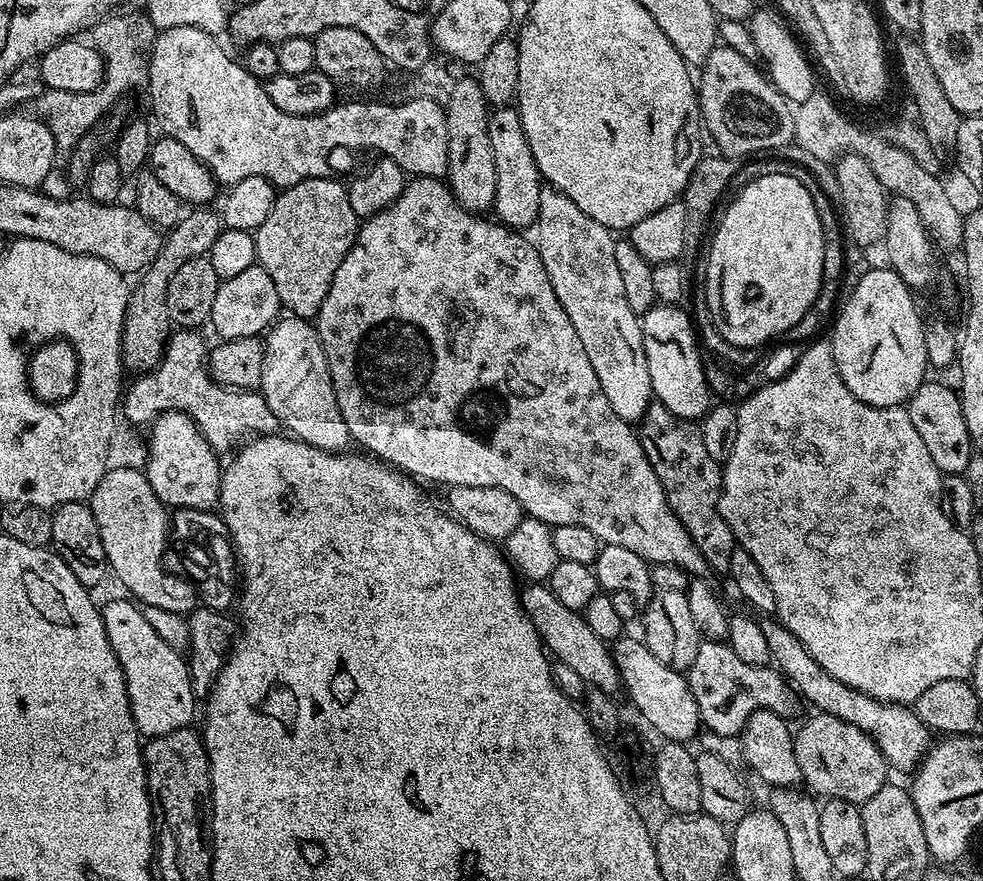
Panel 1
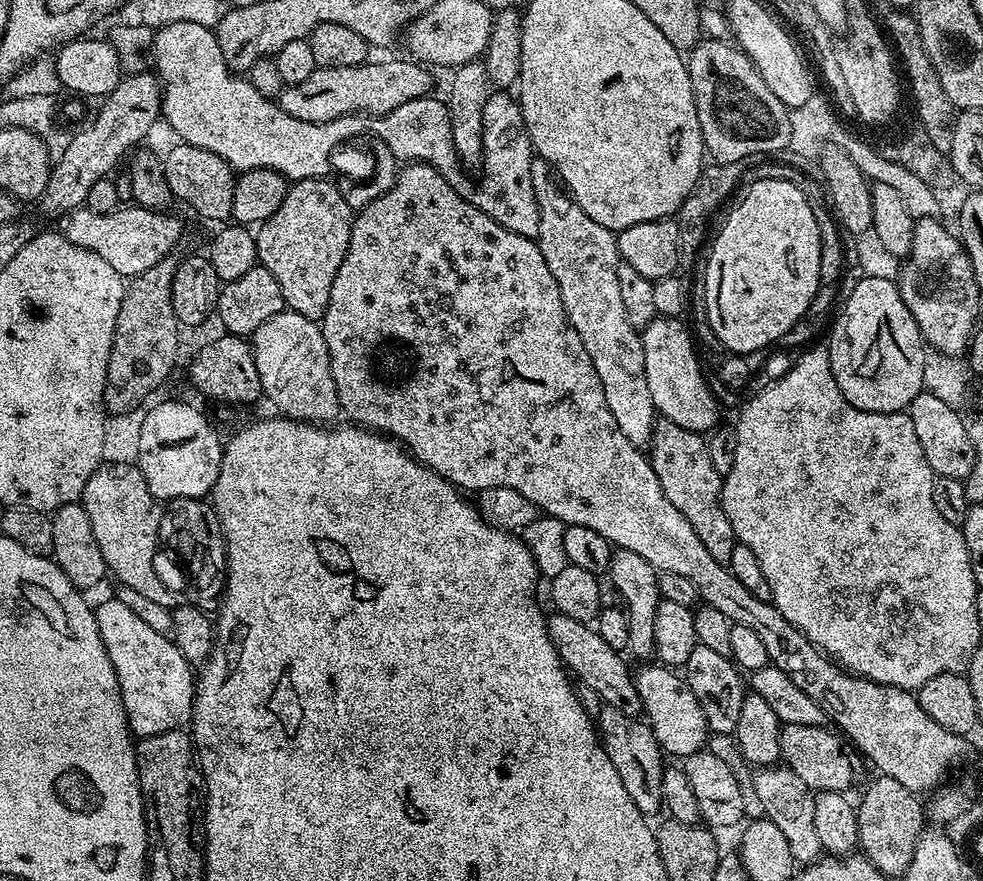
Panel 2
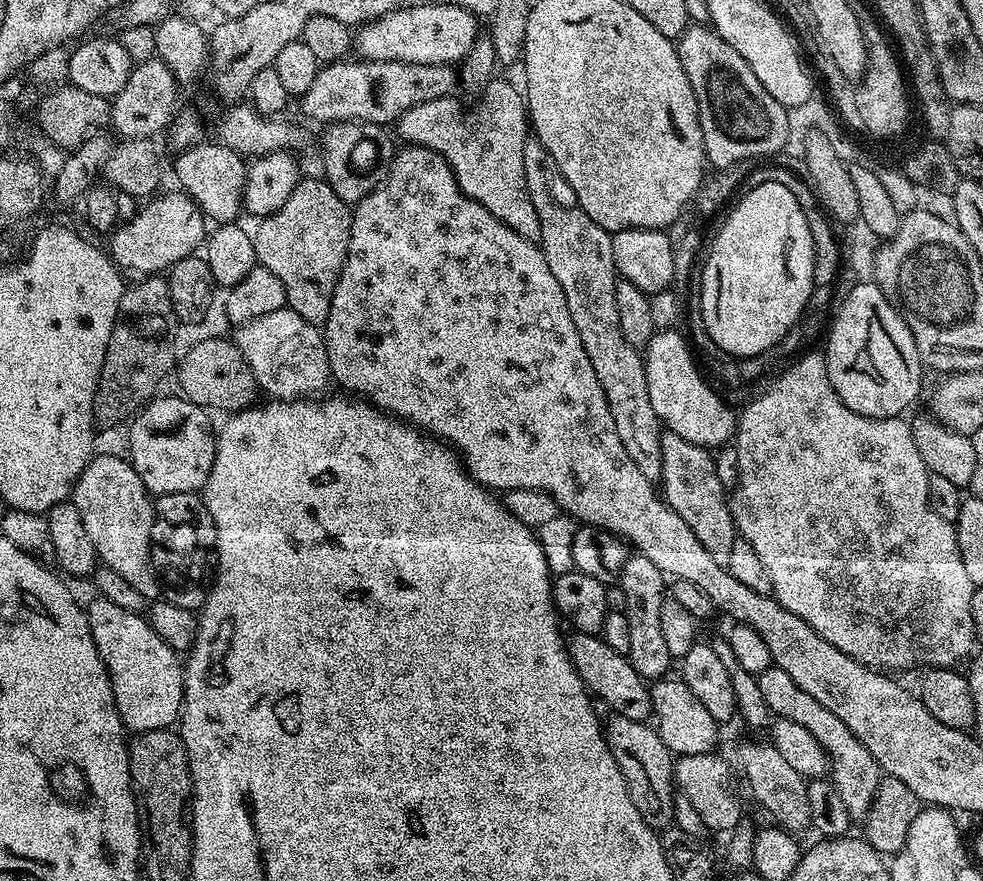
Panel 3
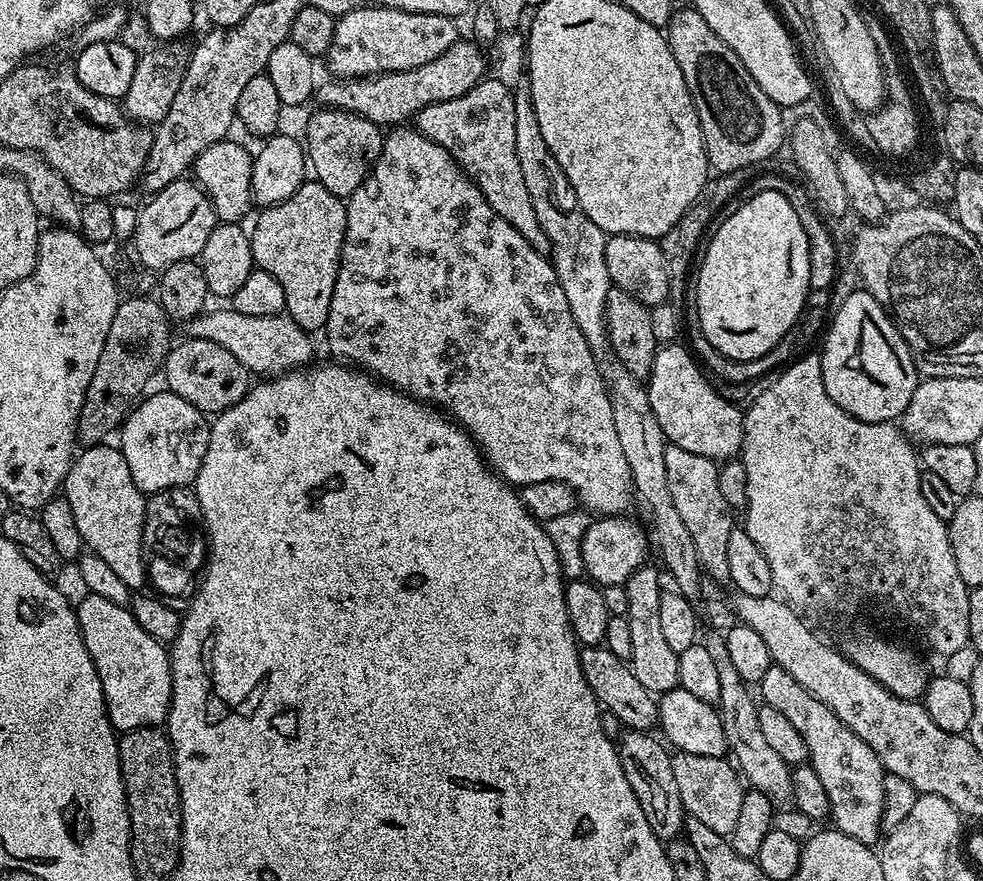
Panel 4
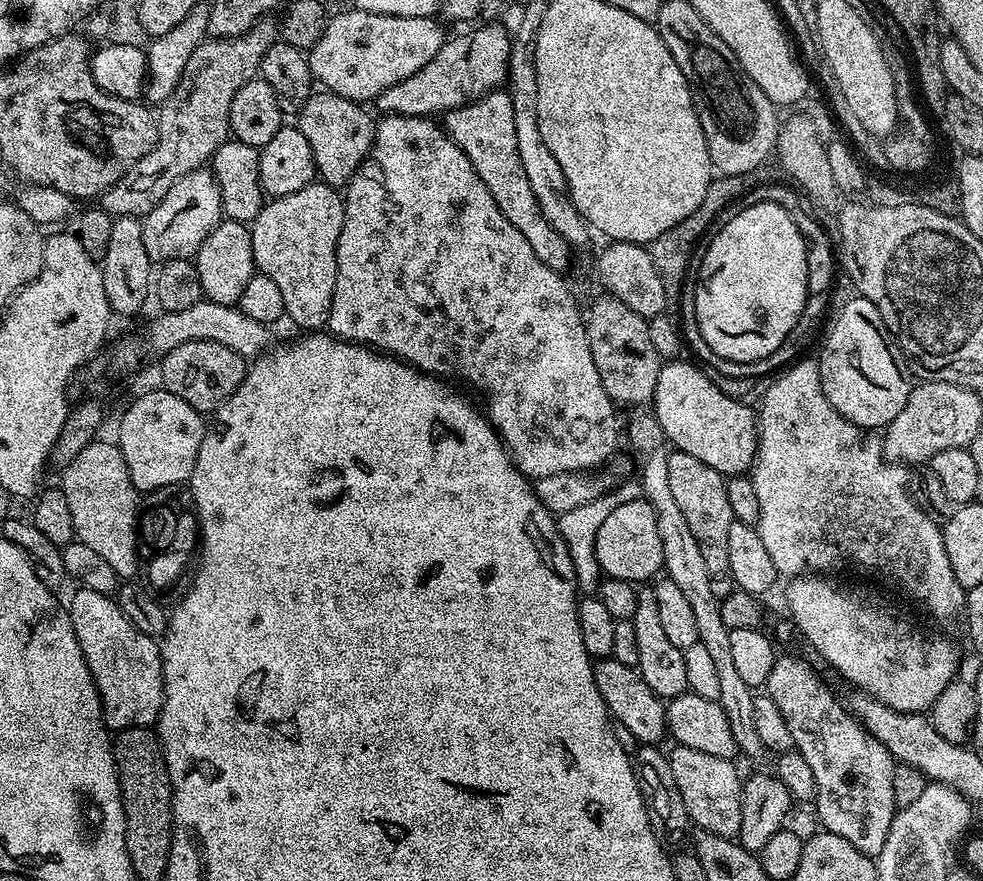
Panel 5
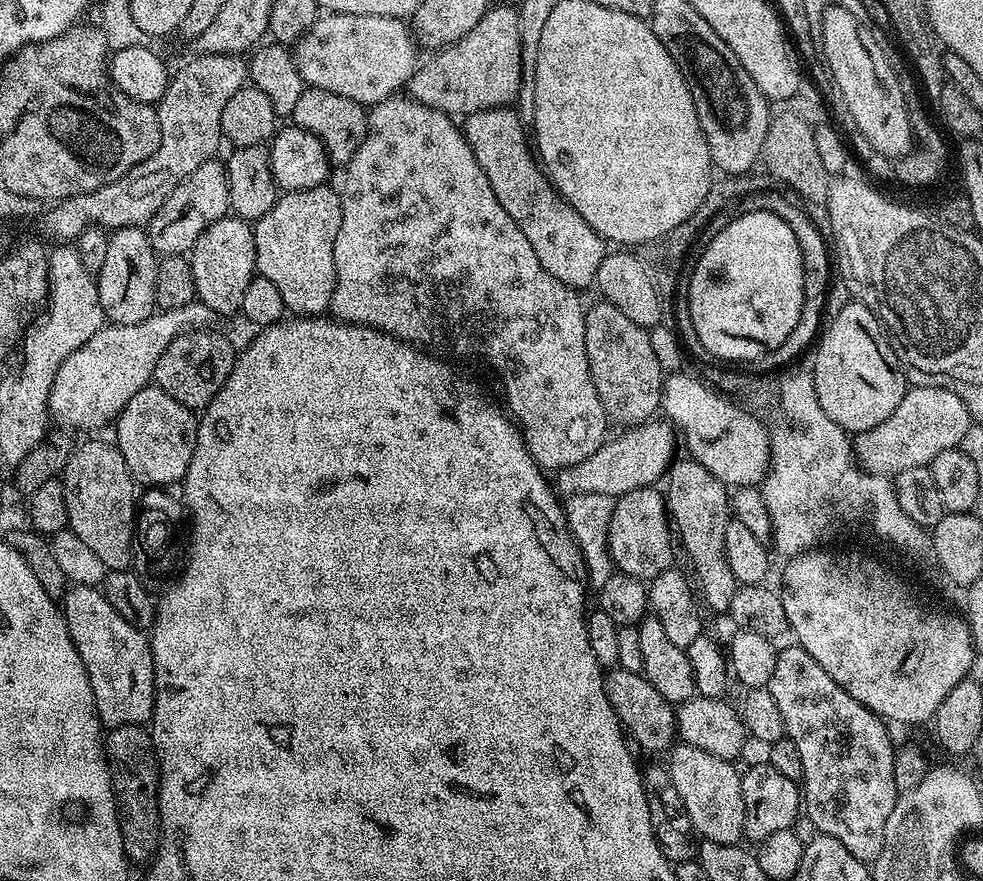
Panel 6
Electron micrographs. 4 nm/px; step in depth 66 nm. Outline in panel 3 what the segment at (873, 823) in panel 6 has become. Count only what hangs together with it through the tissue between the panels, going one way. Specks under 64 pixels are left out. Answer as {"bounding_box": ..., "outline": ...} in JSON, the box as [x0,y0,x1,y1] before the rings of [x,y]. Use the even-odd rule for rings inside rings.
{"bounding_box":[758,666,882,818],"outline":[[[775,666],[768,668],[759,676],[758,683],[763,695],[768,692],[765,696],[766,702],[772,700],[768,710],[773,717],[798,722],[798,726],[810,730],[810,734],[818,738],[818,742],[828,754],[832,785],[838,790],[838,798],[842,798],[846,810],[850,810],[854,818],[867,816],[882,779],[874,754],[870,754],[870,750],[866,750],[866,746],[858,742],[858,738],[850,730],[850,726],[846,726],[846,722],[841,722],[835,714],[830,714],[830,710],[826,710],[822,702],[810,698],[810,694],[806,694],[806,690],[802,690],[802,686],[798,686],[798,682],[794,682],[794,678],[786,674],[786,670]]]}

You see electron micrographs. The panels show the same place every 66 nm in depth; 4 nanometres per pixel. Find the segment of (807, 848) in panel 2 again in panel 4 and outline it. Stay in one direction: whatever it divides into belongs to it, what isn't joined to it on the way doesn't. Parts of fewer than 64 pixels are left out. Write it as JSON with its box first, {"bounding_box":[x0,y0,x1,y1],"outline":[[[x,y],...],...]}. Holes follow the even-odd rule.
{"bounding_box":[702,630,792,806],"outline":[[[711,630],[705,631],[702,642],[709,652],[710,658],[714,658],[714,670],[718,670],[718,690],[720,702],[718,711],[722,718],[722,730],[726,730],[726,742],[728,752],[743,777],[753,789],[766,794],[777,805],[784,806],[792,800],[792,768],[782,762],[782,757],[766,743],[762,735],[760,723],[758,723],[758,700],[751,696],[749,685],[742,678],[738,678],[738,670],[734,670],[730,663],[730,653],[726,650],[726,642],[723,635]]]}

